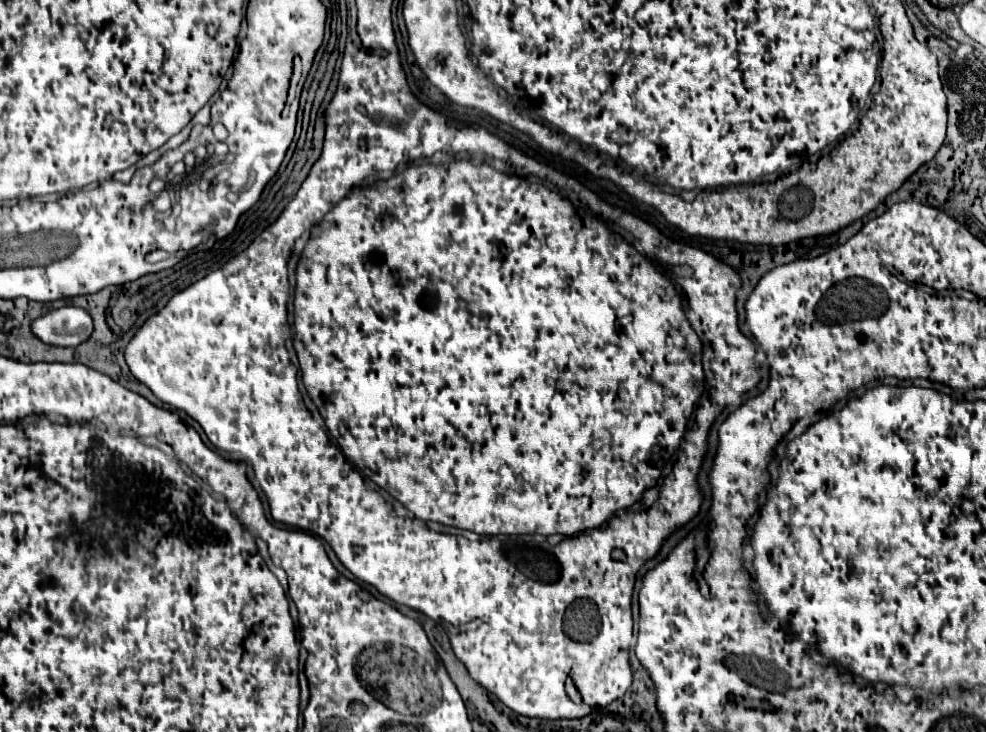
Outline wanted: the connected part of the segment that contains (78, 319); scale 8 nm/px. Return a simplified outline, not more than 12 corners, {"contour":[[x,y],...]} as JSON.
{"contour":[[77,306],[57,308],[31,322],[51,346],[79,346],[93,318]]}

